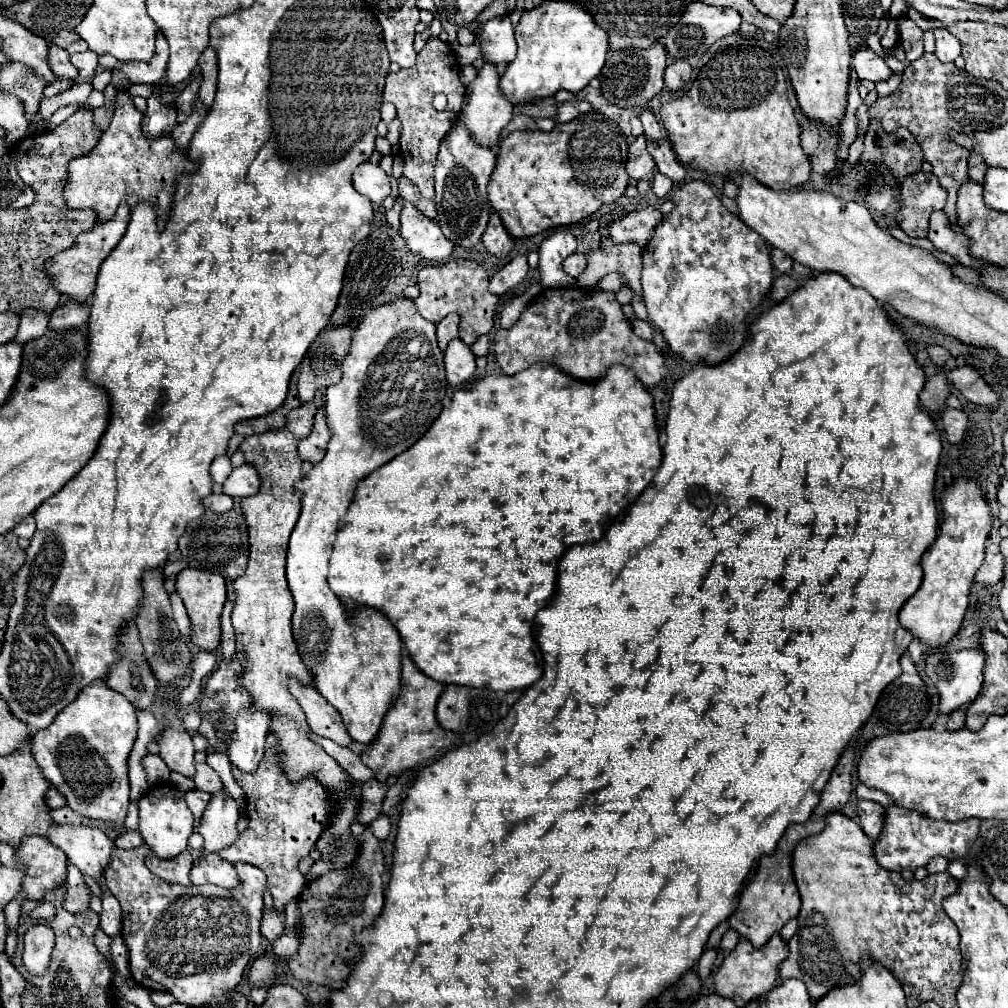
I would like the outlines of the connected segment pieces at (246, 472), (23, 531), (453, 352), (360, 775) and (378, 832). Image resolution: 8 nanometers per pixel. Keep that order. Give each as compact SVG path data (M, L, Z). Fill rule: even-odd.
M243 463L237 469L233 469L233 473L223 483L223 493L229 495L229 497L233 497L233 499L255 495L257 489L259 489L259 475L247 463Z
M29 515L29 517L25 517L15 529L13 529L13 533L17 535L17 537L25 537L25 539L31 539L33 537L33 533L35 533L35 519Z
M461 339L449 343L445 351L445 371L451 385L461 385L475 373L475 355Z
M309 731L309 737L313 737L313 741L315 741L317 745L321 745L321 747L325 749L325 753L331 755L331 757L347 771L347 775L349 775L351 779L355 779L357 783L365 783L365 781L369 781L369 779L373 777L373 771L369 771L369 769L361 763L359 755L357 755L353 749L341 747L341 745L337 745L337 743L333 743L331 739L327 739L327 737L319 737L319 735L313 733L313 731Z
M379 815L371 825L369 825L371 829L373 829L373 833L375 833L375 837L377 839L385 839L387 835L389 835L389 829L391 829L391 823L389 823L389 817L387 815Z

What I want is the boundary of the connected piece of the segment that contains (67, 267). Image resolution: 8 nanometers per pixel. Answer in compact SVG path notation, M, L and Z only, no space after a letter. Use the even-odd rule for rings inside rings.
M129 199L129 203L121 203L121 207L115 211L113 219L105 221L105 223L97 223L91 231L85 231L81 235L77 235L77 241L71 249L65 249L61 253L57 253L49 263L45 263L47 275L51 279L51 283L65 295L69 295L73 301L87 301L89 295L95 289L95 279L99 273L99 267L103 263L103 259L113 251L113 247L117 247L117 243L121 241L121 237L127 231L127 223L129 223L129 213L131 213L131 205L135 203L135 199Z

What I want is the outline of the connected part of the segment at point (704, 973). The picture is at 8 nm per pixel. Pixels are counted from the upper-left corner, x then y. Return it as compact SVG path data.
M705 949L705 953L701 955L701 959L699 959L699 963L697 963L697 975L699 975L701 983L705 983L707 977L711 975L715 957L717 957L717 951L715 951L715 949Z

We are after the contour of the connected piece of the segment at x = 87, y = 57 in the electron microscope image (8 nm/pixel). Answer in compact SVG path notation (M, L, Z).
M83 51L83 53L75 53L71 55L71 63L77 67L79 77L93 77L97 71L97 53L95 51Z

